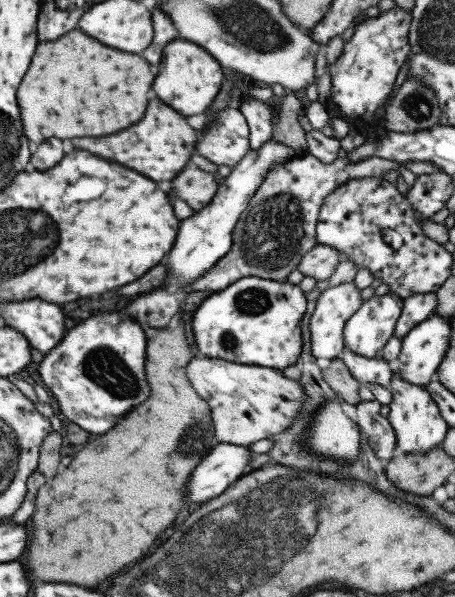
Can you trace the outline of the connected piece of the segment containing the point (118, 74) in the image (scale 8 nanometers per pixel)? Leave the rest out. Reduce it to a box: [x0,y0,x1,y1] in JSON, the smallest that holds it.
[16,31,153,145]

